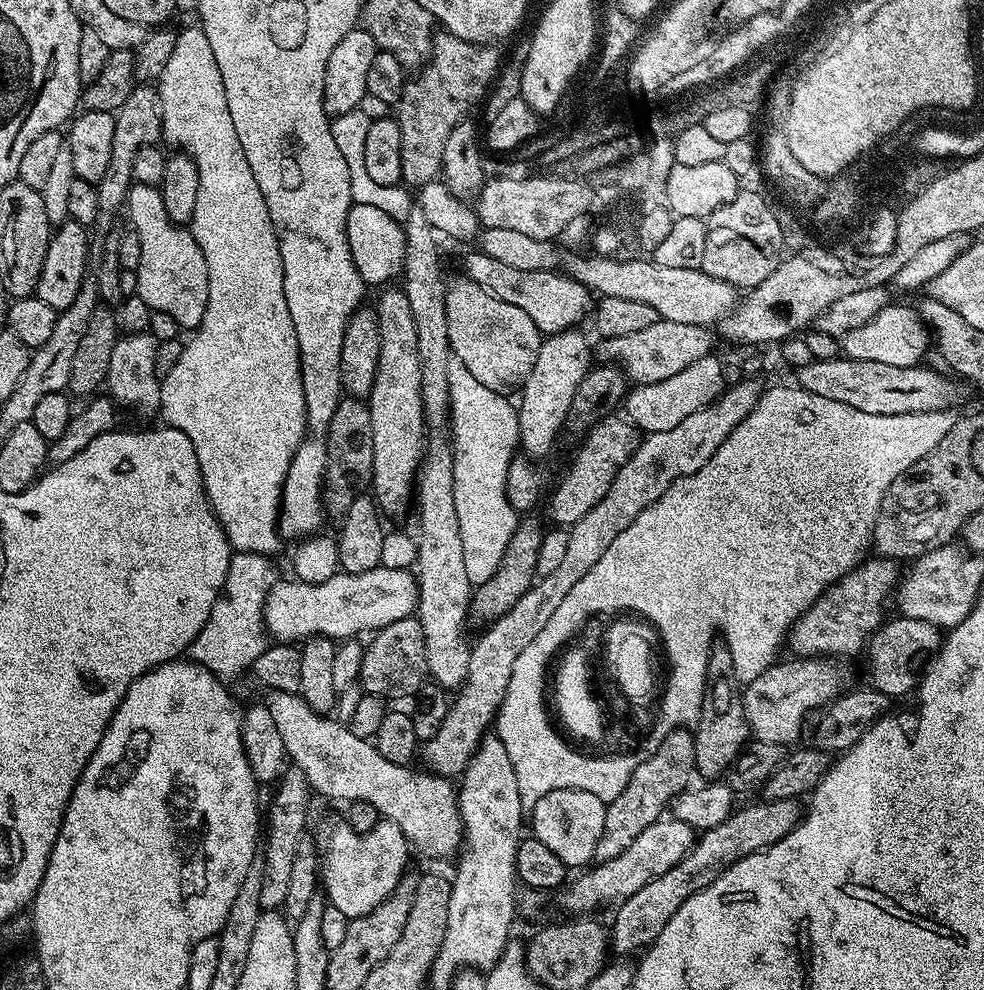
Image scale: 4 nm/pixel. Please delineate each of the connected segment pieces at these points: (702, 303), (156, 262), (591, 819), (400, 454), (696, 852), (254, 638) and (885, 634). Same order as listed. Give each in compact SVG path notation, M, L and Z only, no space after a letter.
M485 227L476 240L479 251L508 266L517 267L519 272L560 271L600 296L646 302L648 306L658 310L661 319L672 322L712 326L731 312L738 302L738 292L732 284L710 278L703 269L671 269L670 266L662 266L655 260L648 262L646 258L630 262L622 262L614 256L594 254L584 258L565 245L553 246L552 243L551 239L533 239L508 227Z
M133 183L128 190L126 201L126 213L131 231L138 234L138 242L142 242L142 258L138 261L135 274L138 278L136 295L146 302L146 306L153 312L170 314L174 317L174 322L178 322L181 329L195 330L202 322L206 314L206 302L210 294L208 285L208 271L206 270L206 258L198 246L198 242L193 238L191 231L187 227L174 223L170 214L166 214L166 202L162 202L162 194L159 187L154 184Z
M573 788L554 790L538 798L538 802L530 810L531 835L554 854L558 854L558 858L562 858L562 862L568 869L583 869L588 864L587 860L597 855L600 847L602 830L606 822L605 807L605 800L594 798L594 794L586 794L586 790Z
M385 287L380 301L374 304L380 327L380 353L378 374L372 393L366 397L370 410L370 426L374 426L374 466L372 467L371 495L385 517L400 516L414 500L414 485L424 458L426 425L422 406L422 366L418 362L418 329L414 326L414 314L410 314L410 301L406 299L403 287Z
M764 800L760 804L748 804L737 807L726 822L718 822L718 826L705 828L695 837L695 844L677 865L667 870L661 877L654 878L638 890L633 896L626 897L616 909L616 921L610 924L610 948L617 957L628 958L631 952L639 953L654 943L658 934L674 918L678 906L686 902L694 894L706 890L730 866L734 866L742 858L755 852L763 852L765 848L774 846L790 830L794 830L800 822L802 804L795 800Z
M233 551L224 588L210 610L210 618L206 618L206 626L202 626L190 649L191 659L207 672L221 678L247 673L269 647L270 637L264 627L264 603L278 582L272 562L262 554Z
M897 615L895 619L885 619L884 623L866 641L867 683L889 698L904 696L908 691L909 695L913 691L914 676L912 680L912 672L919 673L939 652L942 643L942 630L938 625L930 622L918 622L914 618L906 618L901 615Z

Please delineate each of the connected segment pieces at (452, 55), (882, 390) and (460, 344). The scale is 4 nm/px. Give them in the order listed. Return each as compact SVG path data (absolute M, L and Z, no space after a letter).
M439 31L432 39L432 56L416 76L407 81L401 98L394 108L394 118L398 122L398 130L402 130L402 181L409 189L419 190L431 180L441 175L446 154L446 138L450 138L450 130L458 126L461 120L469 115L468 111L479 102L488 88L488 83L496 76L496 67L500 64L500 56L492 44L471 44L450 33Z
M837 358L835 360L813 360L806 366L795 369L795 383L808 392L818 394L822 398L830 398L830 402L842 402L854 410L862 410L866 414L882 414L897 416L898 414L918 414L919 412L943 412L951 409L956 400L955 379L947 380L940 372L932 368L917 366L892 366L889 363L851 360Z
M459 279L448 284L446 296L447 330L453 355L461 358L478 382L485 383L495 393L507 396L517 393L534 370L535 359L538 358L538 350L541 349L541 342L544 339L543 335L521 307L502 302L470 279Z

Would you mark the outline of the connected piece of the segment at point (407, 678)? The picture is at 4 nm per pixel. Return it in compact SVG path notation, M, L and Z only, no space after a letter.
M411 615L398 622L390 622L390 626L379 629L369 640L372 641L367 641L364 650L359 687L364 687L367 695L383 696L388 702L400 700L403 696L415 697L428 676L426 642L419 619Z

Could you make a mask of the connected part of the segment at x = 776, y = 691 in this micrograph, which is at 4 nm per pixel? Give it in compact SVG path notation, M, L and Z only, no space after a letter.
M791 658L783 664L772 664L758 678L747 681L744 693L744 709L751 735L764 743L783 746L795 745L804 719L813 712L832 703L849 687L848 676L844 672L832 672L833 661L828 658Z

